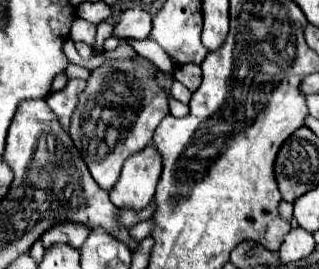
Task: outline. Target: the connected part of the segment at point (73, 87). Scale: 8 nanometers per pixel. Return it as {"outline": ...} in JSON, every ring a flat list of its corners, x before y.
{"outline":[[69,80,61,92,53,92,45,98,65,130,69,130,69,118,77,106,77,98,83,92,83,88,85,88,85,80]]}

